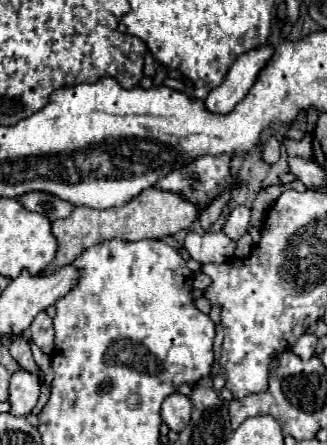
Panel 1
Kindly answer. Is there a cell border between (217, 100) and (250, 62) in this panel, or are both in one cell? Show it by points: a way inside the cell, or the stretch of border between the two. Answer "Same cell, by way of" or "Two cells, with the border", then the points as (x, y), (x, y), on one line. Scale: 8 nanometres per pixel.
Same cell, by way of (235, 77)

